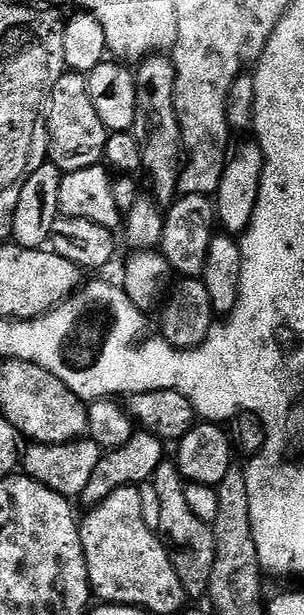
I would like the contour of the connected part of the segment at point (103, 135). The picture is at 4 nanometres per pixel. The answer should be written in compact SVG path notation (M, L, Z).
M66 72L55 84L51 101L47 106L47 118L49 114L49 158L48 161L56 166L62 174L70 174L71 172L79 172L83 168L91 168L98 165L104 159L105 149L107 148L107 140L110 131L103 124L103 120L99 120L99 112L95 112L95 104L91 104L91 96L89 95L89 80L86 75Z

